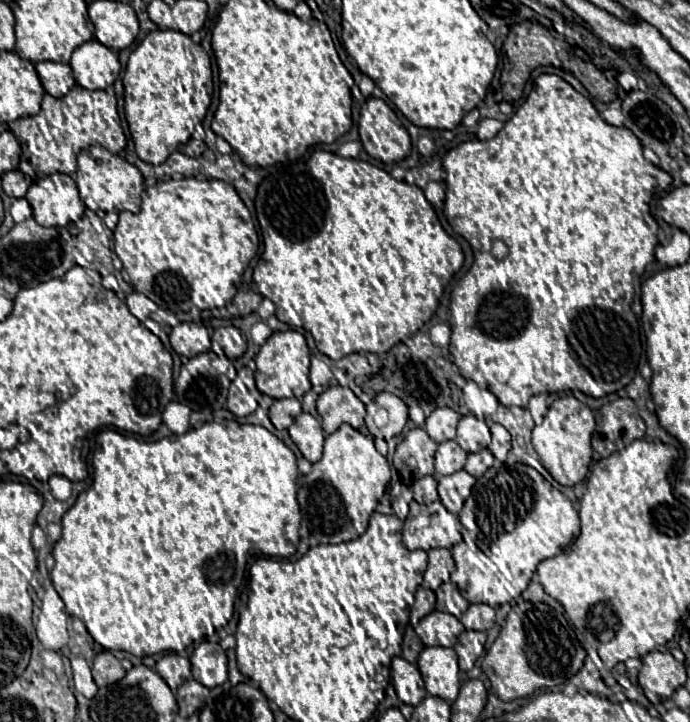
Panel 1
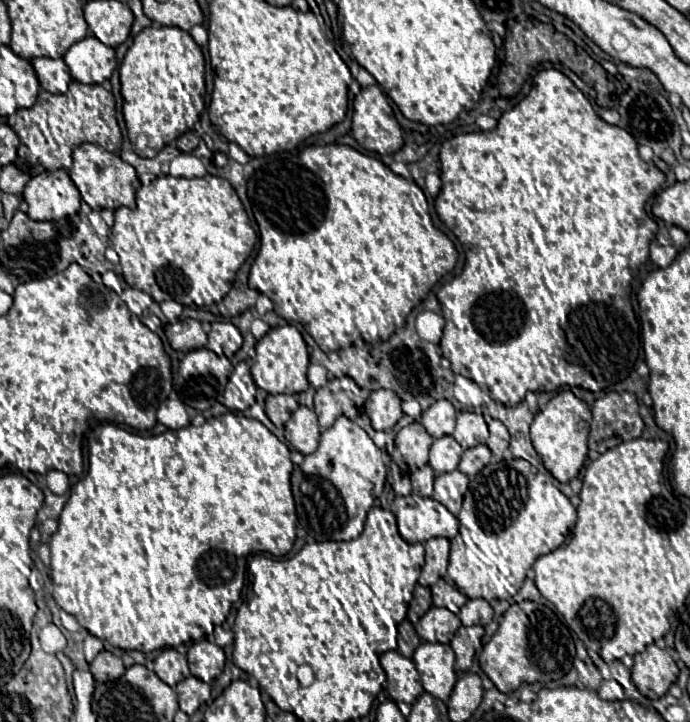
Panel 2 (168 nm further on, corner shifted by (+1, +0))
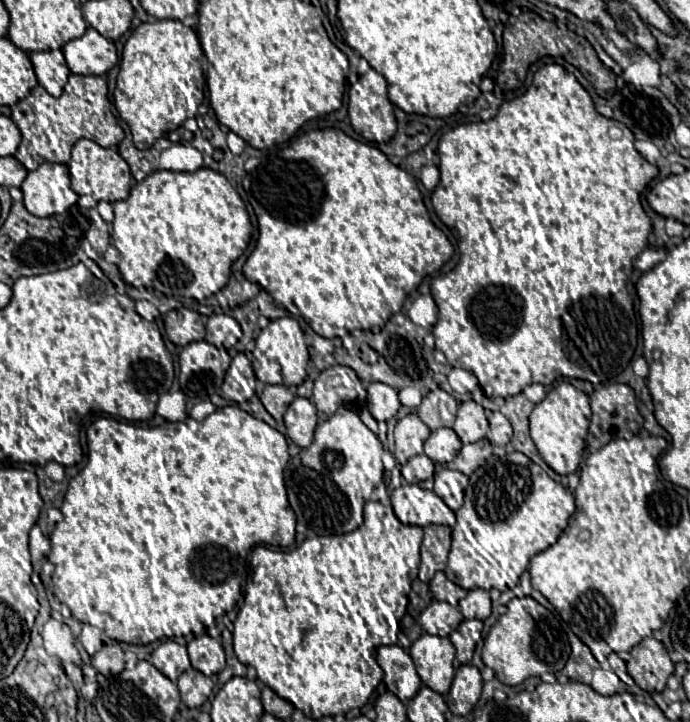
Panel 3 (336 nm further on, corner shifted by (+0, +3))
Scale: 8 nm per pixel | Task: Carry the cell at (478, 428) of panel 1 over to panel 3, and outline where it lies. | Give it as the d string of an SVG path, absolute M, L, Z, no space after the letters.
M475 401L461 403L453 431L459 435L461 443L475 443L483 439L489 431L489 423L487 423L483 407L477 405Z

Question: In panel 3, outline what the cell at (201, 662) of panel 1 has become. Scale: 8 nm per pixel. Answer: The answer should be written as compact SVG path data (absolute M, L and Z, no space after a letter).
M209 635L193 639L191 643L187 643L187 649L191 665L207 677L219 673L225 667L225 651L221 643Z

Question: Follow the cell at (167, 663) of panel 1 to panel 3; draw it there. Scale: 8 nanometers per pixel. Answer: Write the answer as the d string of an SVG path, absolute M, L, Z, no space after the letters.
M171 639L163 641L151 655L151 663L171 681L177 681L177 677L187 671L189 665L189 657L187 657L187 649Z

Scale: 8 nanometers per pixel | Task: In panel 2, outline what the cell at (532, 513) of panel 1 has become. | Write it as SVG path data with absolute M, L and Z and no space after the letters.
M516 458L510 462L490 462L486 468L482 468L482 472L472 476L468 492L464 494L462 508L458 512L458 520L460 533L465 528L469 537L465 542L460 535L450 540L447 578L468 598L508 600L520 590L534 560L556 550L566 540L570 528L576 524L576 508L542 472L538 472L530 462Z

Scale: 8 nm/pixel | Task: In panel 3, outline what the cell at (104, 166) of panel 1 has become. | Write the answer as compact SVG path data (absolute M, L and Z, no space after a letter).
M79 139L73 145L71 161L67 163L71 173L71 187L77 195L89 195L95 201L123 201L129 197L129 191L133 187L133 175L129 171L129 165L123 157L119 157L117 149L101 147L91 139Z

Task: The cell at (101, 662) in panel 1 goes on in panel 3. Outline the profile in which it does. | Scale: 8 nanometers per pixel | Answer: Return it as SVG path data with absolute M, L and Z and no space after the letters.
M111 643L111 645L103 645L101 651L97 651L91 657L91 665L105 677L113 677L119 675L125 669L125 661L123 661L123 649L119 647L119 643Z

